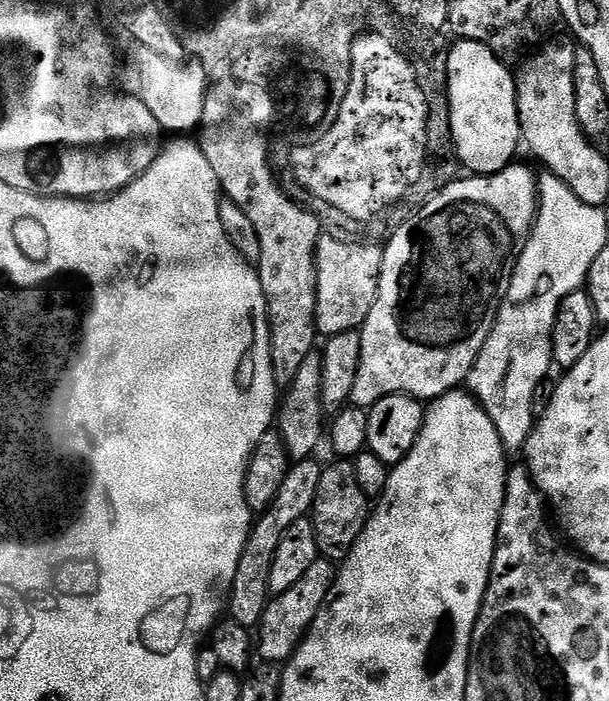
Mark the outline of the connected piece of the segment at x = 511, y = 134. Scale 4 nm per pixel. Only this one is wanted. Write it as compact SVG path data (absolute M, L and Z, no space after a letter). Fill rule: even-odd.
M457 39L448 49L448 117L450 118L450 126L452 127L452 142L456 149L457 161L459 161L463 167L465 164L465 166L469 168L467 170L469 173L477 176L492 176L495 172L501 172L503 168L508 167L509 164L517 159L516 147L519 149L522 144L520 115L518 114L518 106L516 105L516 76L514 72L511 72L508 68L511 67L509 67L505 61L497 58L482 42Z

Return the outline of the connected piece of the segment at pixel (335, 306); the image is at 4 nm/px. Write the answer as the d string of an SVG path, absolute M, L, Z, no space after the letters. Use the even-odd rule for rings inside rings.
M321 235L316 244L316 330L321 337L363 328L378 294L383 257L379 243L347 244Z

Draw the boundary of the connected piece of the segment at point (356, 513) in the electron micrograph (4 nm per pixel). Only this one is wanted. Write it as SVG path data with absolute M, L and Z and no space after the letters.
M340 458L335 462L337 464L324 468L322 482L318 482L318 494L312 503L310 519L314 526L320 556L333 562L343 562L350 550L354 550L366 526L370 515L370 497L362 494L362 486L358 486L352 460Z

